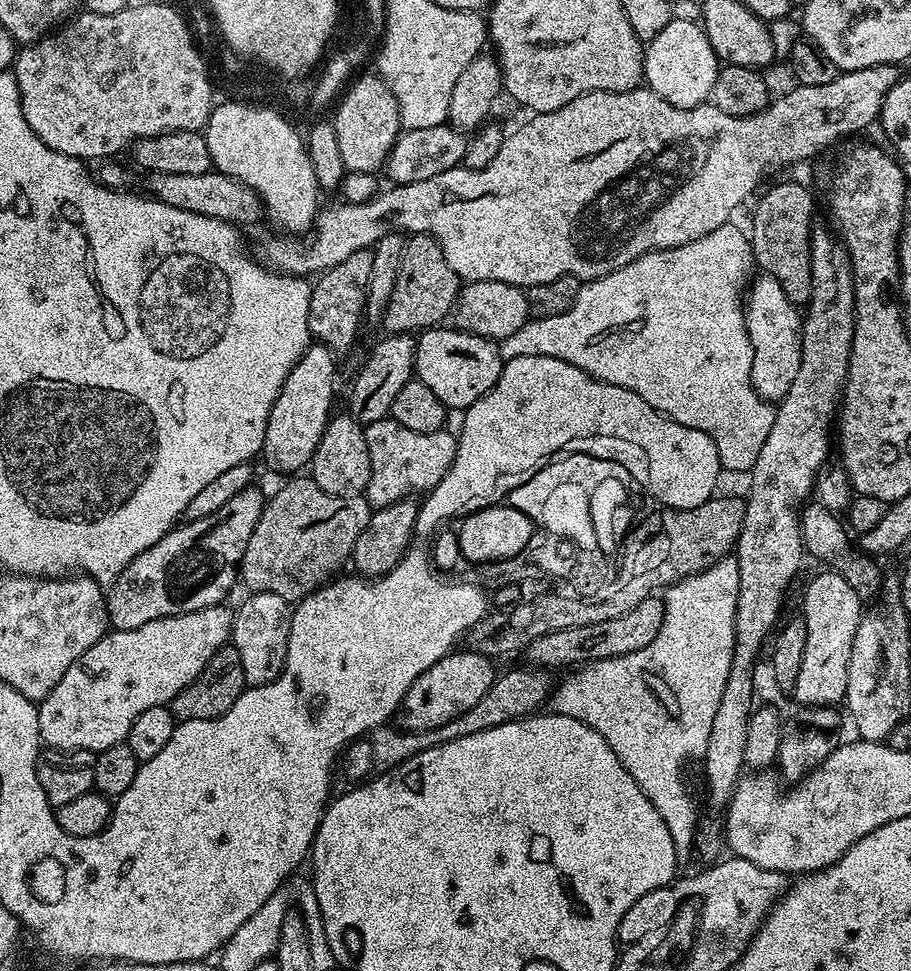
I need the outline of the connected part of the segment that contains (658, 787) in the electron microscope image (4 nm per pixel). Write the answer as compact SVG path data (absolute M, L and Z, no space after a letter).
M729 554L704 572L672 584L662 599L664 621L650 646L642 646L642 650L618 658L593 660L569 671L565 675L569 676L553 687L550 708L552 704L551 711L555 715L578 718L578 722L590 726L590 730L602 734L602 738L610 742L610 750L618 754L618 762L626 766L630 778L638 782L642 794L646 794L654 810L662 814L662 822L666 822L666 830L670 830L670 838L674 838L677 853L684 854L693 851L698 836L696 804L684 781L684 763L687 760L699 761L708 749L714 714L718 714L718 702L722 699L722 690L726 690L726 678L730 678L738 606L738 562L735 555Z

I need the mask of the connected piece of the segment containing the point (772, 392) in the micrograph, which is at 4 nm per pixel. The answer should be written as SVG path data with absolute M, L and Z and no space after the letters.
M757 275L746 292L746 330L752 347L752 385L761 400L778 402L790 390L798 366L802 366L804 322L797 305L786 298L786 290L778 286L773 276Z

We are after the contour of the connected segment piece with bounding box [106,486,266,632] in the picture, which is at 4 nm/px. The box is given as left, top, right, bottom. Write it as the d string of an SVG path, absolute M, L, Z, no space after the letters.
M253 486L242 490L242 494L234 494L234 498L230 498L230 502L226 502L226 506L222 506L222 510L214 510L214 514L210 514L201 520L190 520L181 523L179 526L172 528L160 539L154 542L154 546L150 546L146 550L142 550L142 554L138 554L138 558L134 558L134 562L130 562L130 566L126 566L126 570L122 570L122 574L118 574L118 578L113 580L106 592L108 601L108 622L115 631L122 630L138 630L138 626L146 626L146 622L154 622L158 618L166 618L167 616L177 616L178 614L186 614L194 610L202 610L209 608L215 604L224 604L226 598L224 595L231 590L235 584L238 584L238 569L240 567L240 559L246 550L246 542L250 542L250 534L254 534L254 526L258 526L258 518L262 514L266 503L265 493L260 493L259 487Z

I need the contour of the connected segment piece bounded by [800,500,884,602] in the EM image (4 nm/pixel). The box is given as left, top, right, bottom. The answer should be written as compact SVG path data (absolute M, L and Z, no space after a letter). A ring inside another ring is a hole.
M812 500L801 507L800 533L803 536L805 553L826 563L829 569L842 574L846 582L850 583L854 592L858 594L862 602L873 601L883 589L884 574L879 564L873 557L859 550L852 541L851 535L841 520L841 517L830 510L826 510L818 500ZM876 595L876 597L874 597Z

